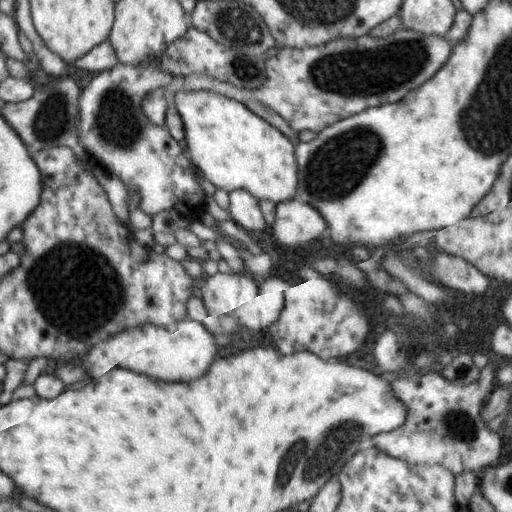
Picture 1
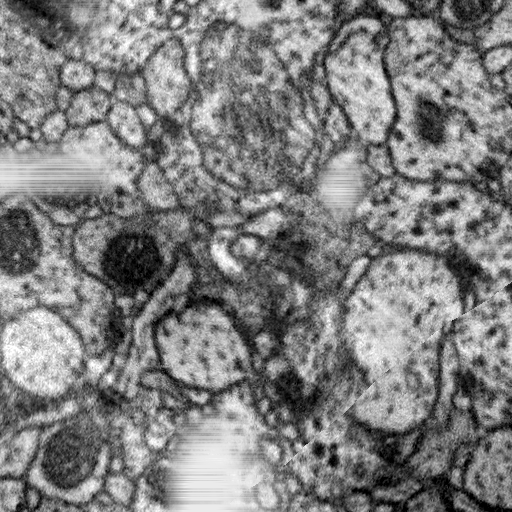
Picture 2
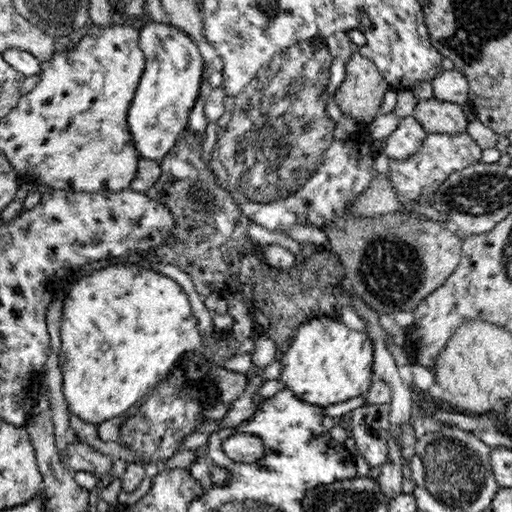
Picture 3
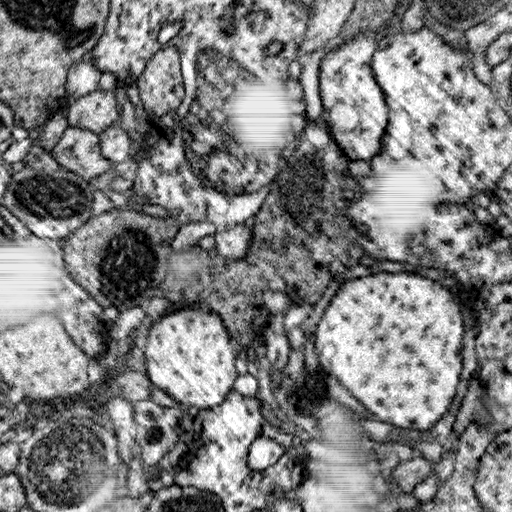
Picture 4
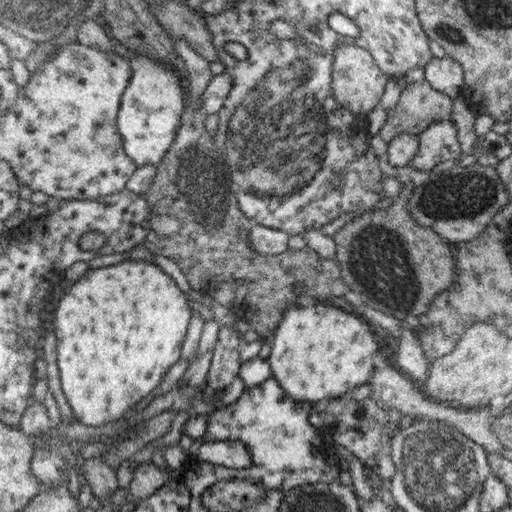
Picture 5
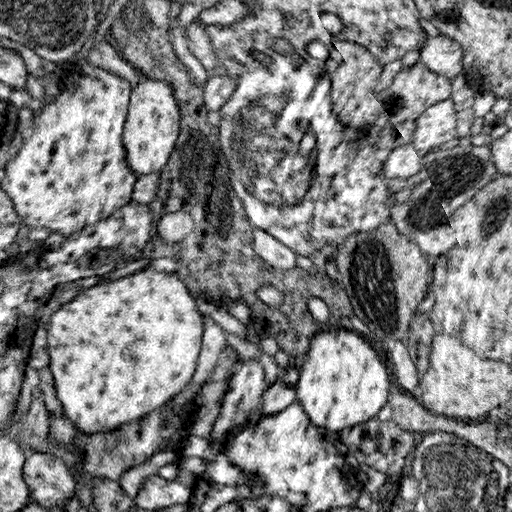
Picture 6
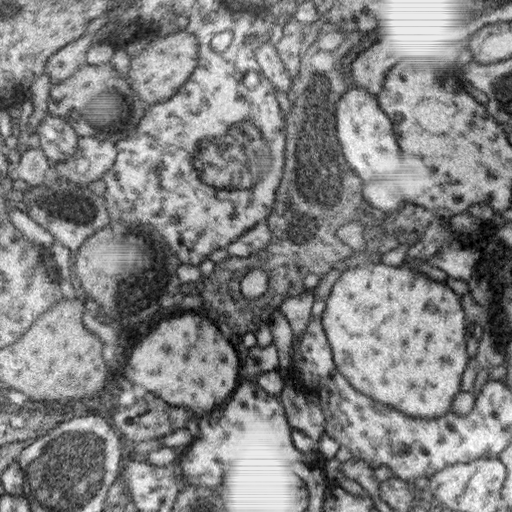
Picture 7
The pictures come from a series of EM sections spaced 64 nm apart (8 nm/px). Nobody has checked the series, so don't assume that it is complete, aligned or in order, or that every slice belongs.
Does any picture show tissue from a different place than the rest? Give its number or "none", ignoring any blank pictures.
1

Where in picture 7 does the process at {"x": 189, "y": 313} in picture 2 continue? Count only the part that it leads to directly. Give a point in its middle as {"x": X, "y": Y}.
{"x": 185, "y": 358}

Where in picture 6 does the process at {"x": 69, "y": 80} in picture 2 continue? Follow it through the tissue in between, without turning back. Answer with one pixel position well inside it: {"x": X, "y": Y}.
{"x": 442, "y": 55}

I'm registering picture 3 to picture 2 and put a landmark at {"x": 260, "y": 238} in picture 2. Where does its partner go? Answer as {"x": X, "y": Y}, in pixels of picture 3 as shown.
{"x": 266, "y": 247}

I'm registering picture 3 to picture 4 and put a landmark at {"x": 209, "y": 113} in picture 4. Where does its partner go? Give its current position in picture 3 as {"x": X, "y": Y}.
{"x": 304, "y": 113}

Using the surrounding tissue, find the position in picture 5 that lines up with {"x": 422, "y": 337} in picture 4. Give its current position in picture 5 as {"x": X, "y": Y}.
{"x": 96, "y": 327}

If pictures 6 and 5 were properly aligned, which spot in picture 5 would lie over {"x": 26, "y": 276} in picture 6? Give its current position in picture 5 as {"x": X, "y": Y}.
{"x": 30, "y": 255}

